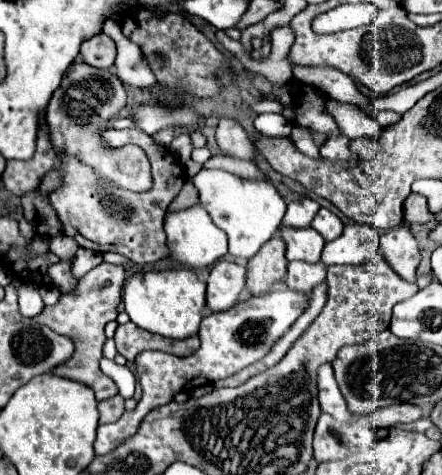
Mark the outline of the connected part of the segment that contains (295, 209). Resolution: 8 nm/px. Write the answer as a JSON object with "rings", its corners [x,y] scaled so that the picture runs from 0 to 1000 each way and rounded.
{"rings":[[[690,415],[681,423],[658,423],[649,432],[649,448],[636,465],[640,478],[663,478],[663,482],[686,482],[686,478],[704,478],[704,465],[713,457],[713,448],[722,444],[722,427]]]}

